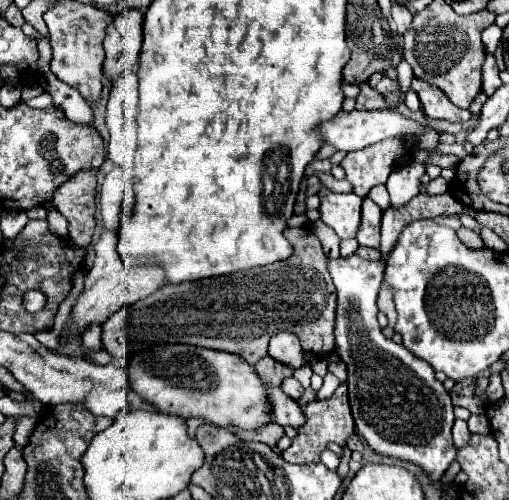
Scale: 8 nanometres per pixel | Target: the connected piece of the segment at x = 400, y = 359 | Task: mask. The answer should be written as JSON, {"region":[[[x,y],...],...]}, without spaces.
{"region":[[[349,256],[349,258],[329,260],[327,268],[337,288],[335,350],[343,358],[349,370],[347,386],[349,386],[349,402],[357,434],[363,436],[369,448],[373,448],[379,456],[389,456],[417,464],[429,476],[431,482],[437,482],[449,470],[449,466],[455,462],[457,456],[457,448],[451,438],[451,428],[455,422],[453,404],[449,392],[435,378],[435,370],[425,360],[419,360],[415,354],[407,352],[407,348],[385,338],[381,332],[381,326],[377,322],[377,292],[383,280],[383,268],[385,268],[383,260],[371,262],[359,256]]]}

